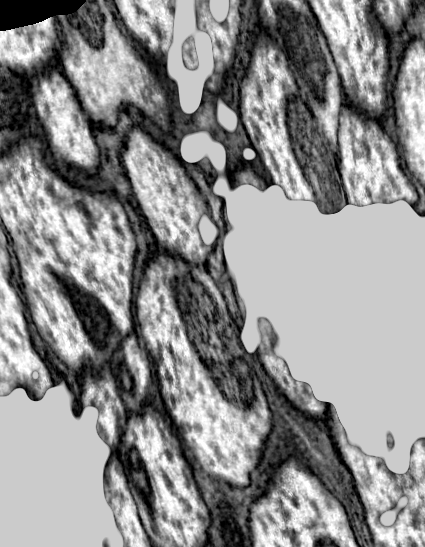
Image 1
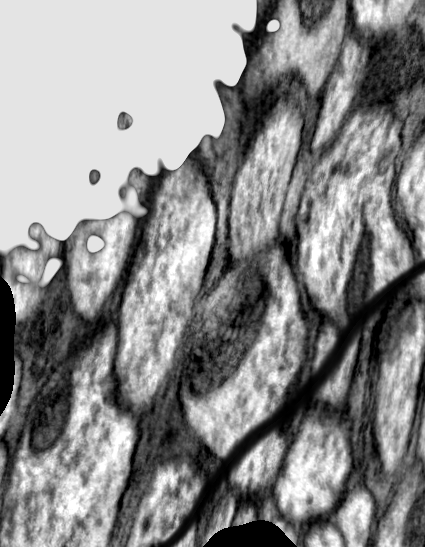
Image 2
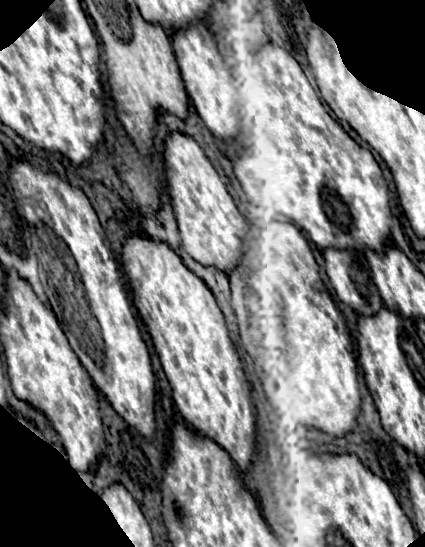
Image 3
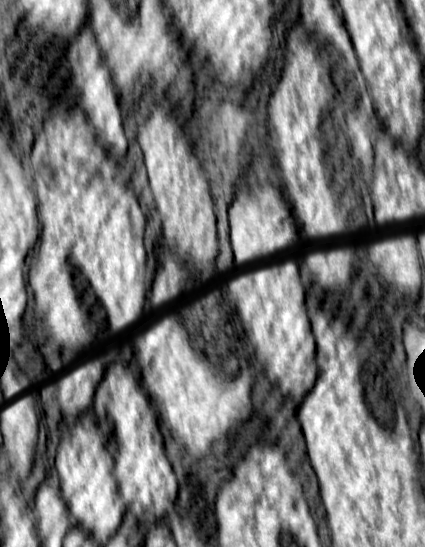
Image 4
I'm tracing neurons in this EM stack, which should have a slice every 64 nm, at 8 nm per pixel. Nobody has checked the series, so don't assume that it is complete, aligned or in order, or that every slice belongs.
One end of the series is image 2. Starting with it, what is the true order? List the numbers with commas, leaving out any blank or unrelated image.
2, 4, 1, 3

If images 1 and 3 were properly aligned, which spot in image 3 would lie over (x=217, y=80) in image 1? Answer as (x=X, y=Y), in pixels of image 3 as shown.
(x=68, y=150)

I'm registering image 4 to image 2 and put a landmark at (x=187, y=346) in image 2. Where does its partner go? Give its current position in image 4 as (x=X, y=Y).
(x=239, y=324)

